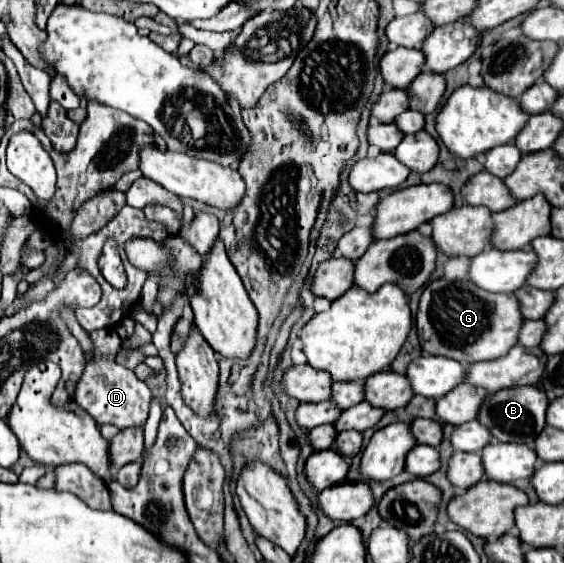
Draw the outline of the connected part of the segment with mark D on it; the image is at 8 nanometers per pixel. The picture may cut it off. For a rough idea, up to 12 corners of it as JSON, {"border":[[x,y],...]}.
{"border":[[115,329],[89,333],[73,401],[97,425],[143,427],[151,391],[117,365]]}

